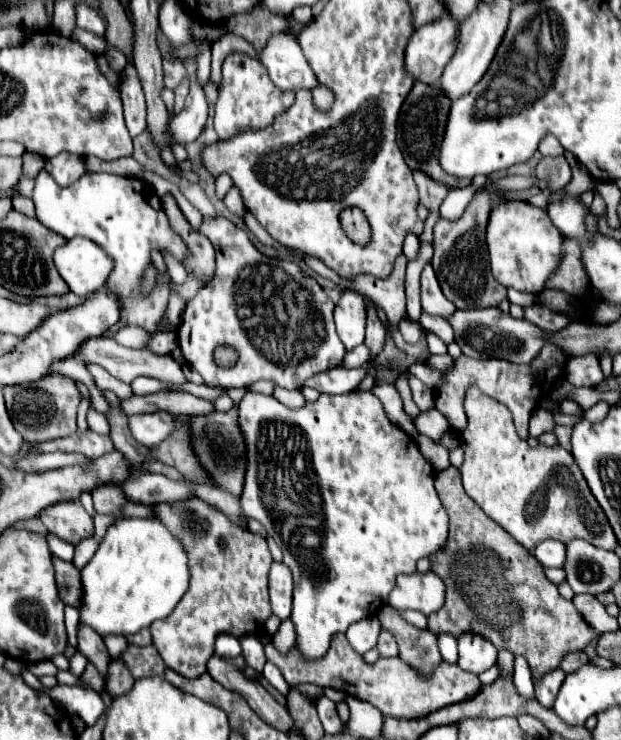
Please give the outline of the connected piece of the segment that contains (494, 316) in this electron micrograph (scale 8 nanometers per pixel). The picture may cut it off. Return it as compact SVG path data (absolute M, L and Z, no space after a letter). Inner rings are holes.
M476 308L476 310L456 310L448 320L456 332L456 342L462 352L476 360L500 358L514 364L532 364L548 340L548 334L528 320L516 320L500 308Z

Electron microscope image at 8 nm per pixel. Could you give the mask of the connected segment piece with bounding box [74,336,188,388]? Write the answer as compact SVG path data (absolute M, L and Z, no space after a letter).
M94 336L94 338L86 338L78 350L74 352L74 356L82 362L92 362L92 364L98 364L102 368L106 368L114 378L130 384L136 376L150 376L150 378L156 378L160 380L162 384L166 386L184 386L188 384L180 364L176 360L172 360L170 356L156 356L148 350L138 350L138 348L128 348L128 346L120 346L116 344L112 338L104 338L104 336Z

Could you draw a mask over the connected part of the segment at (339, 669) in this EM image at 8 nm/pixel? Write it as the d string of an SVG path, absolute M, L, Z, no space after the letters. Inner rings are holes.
M344 634L334 636L328 654L318 660L304 658L298 646L294 646L288 654L282 654L276 650L272 640L264 646L264 650L266 650L266 658L278 666L278 670L282 672L282 676L290 686L312 682L326 688L336 688L346 696L356 696L360 700L370 702L372 706L380 708L384 716L392 716L392 718L422 718L428 716L430 712L450 706L452 702L460 702L462 698L468 698L468 694L476 694L476 690L480 690L480 682L476 674L466 672L460 666L448 662L442 662L428 680L420 678L398 656L378 658L374 664L368 664L356 650L352 650Z

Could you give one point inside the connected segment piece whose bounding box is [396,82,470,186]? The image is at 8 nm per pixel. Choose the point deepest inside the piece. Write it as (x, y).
(421, 122)

